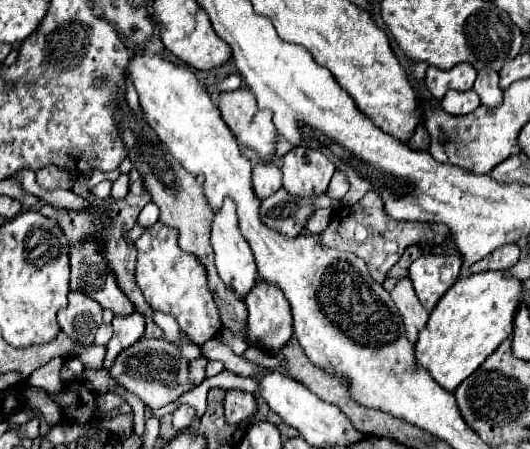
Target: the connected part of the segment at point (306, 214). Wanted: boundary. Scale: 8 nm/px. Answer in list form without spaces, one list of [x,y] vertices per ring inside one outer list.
[[[279,189],[269,199],[261,201],[261,221],[285,237],[297,237],[315,211],[313,205],[315,199],[299,199],[285,189]]]

